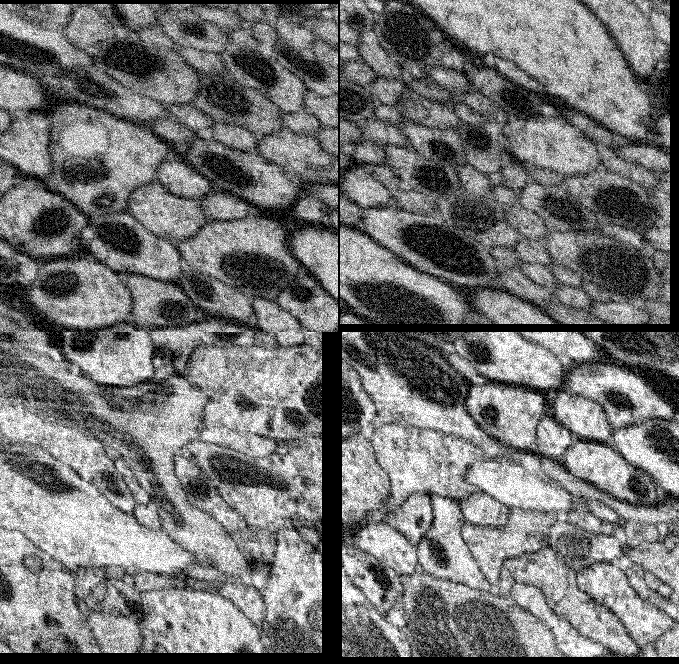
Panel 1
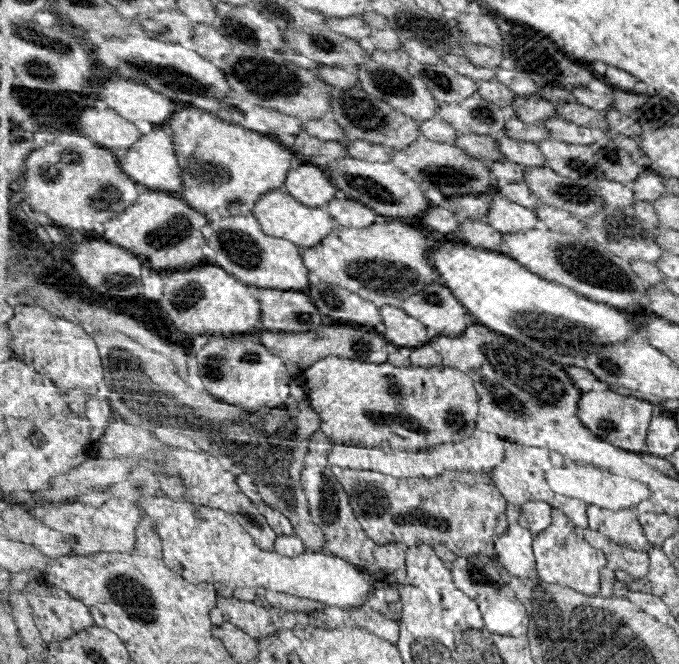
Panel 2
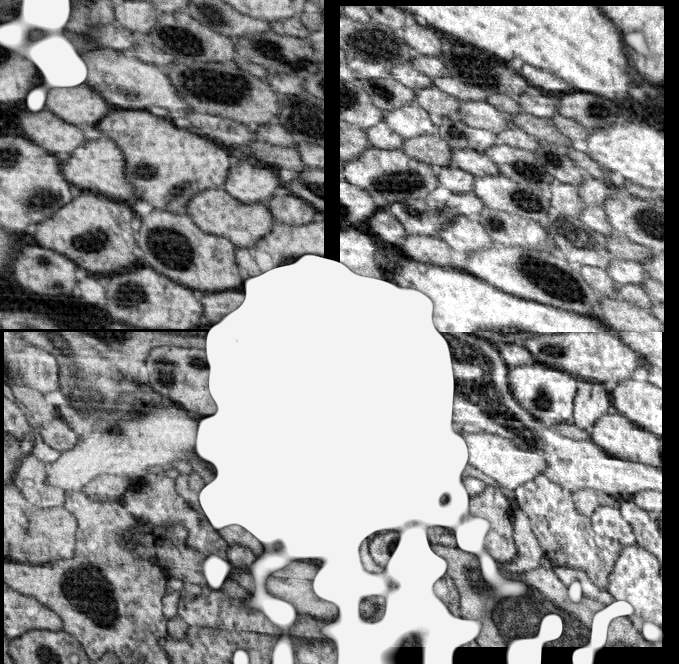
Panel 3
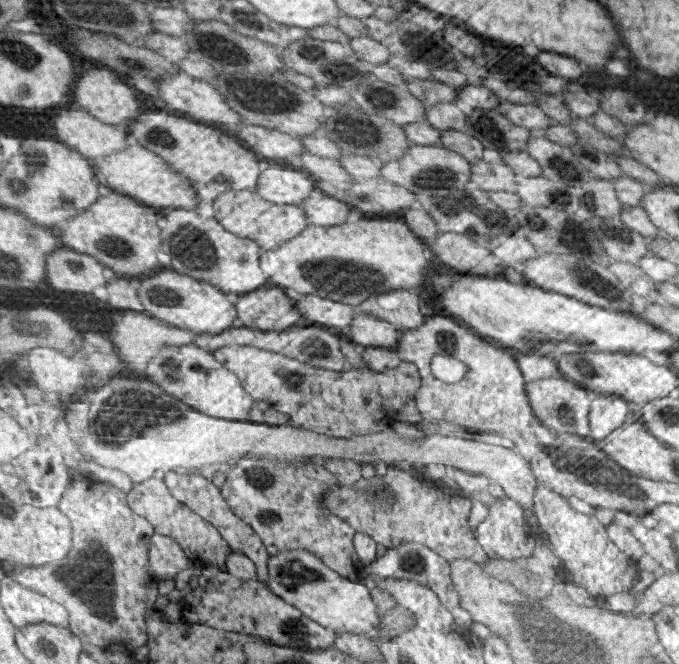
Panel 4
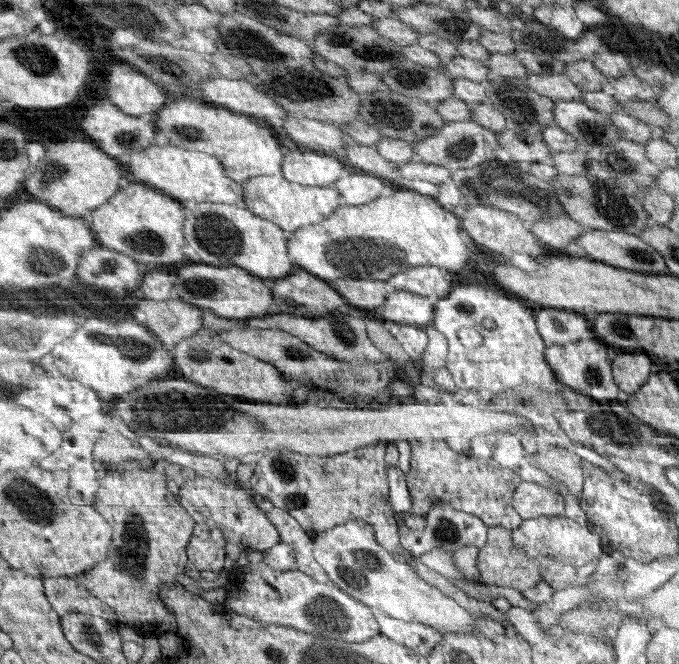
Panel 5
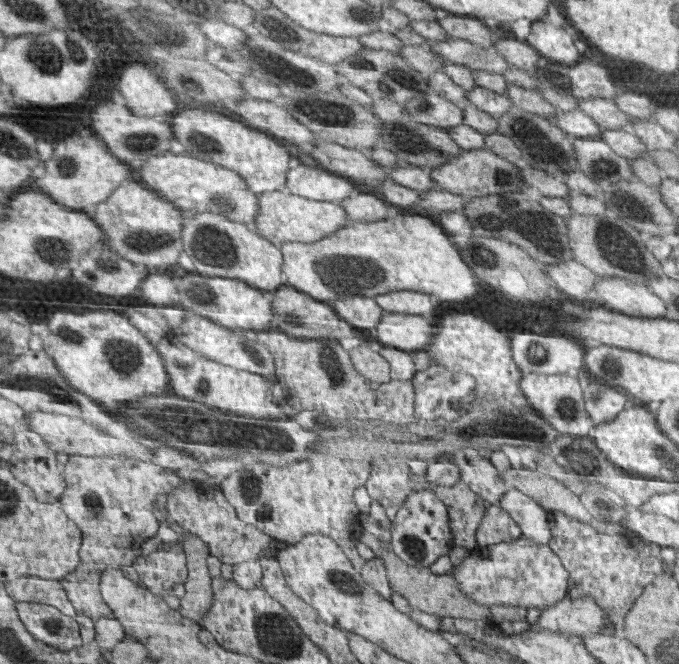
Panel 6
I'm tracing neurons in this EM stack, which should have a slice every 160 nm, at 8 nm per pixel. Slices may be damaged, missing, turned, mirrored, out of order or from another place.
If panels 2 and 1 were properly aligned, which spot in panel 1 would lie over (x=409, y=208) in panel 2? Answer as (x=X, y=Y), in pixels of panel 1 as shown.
(x=300, y=203)

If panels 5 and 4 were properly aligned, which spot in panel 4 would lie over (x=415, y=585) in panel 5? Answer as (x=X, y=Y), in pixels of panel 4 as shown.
(x=375, y=608)

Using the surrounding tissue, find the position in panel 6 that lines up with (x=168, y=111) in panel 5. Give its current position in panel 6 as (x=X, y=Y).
(x=161, y=118)

